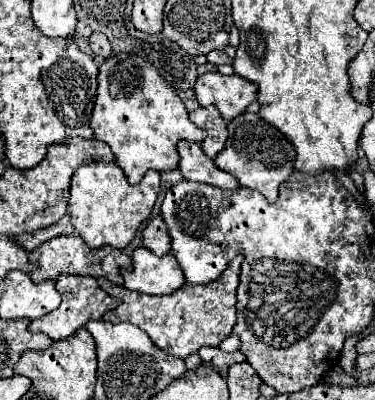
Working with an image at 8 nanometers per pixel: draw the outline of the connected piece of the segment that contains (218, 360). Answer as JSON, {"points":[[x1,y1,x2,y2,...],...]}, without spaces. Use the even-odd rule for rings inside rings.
{"points":[[200,348,198,354,200,354,202,362,208,364,208,366,212,366,212,368,228,368,228,366,232,366,232,364,244,362,242,352,226,354,226,352,222,352,220,348]]}

